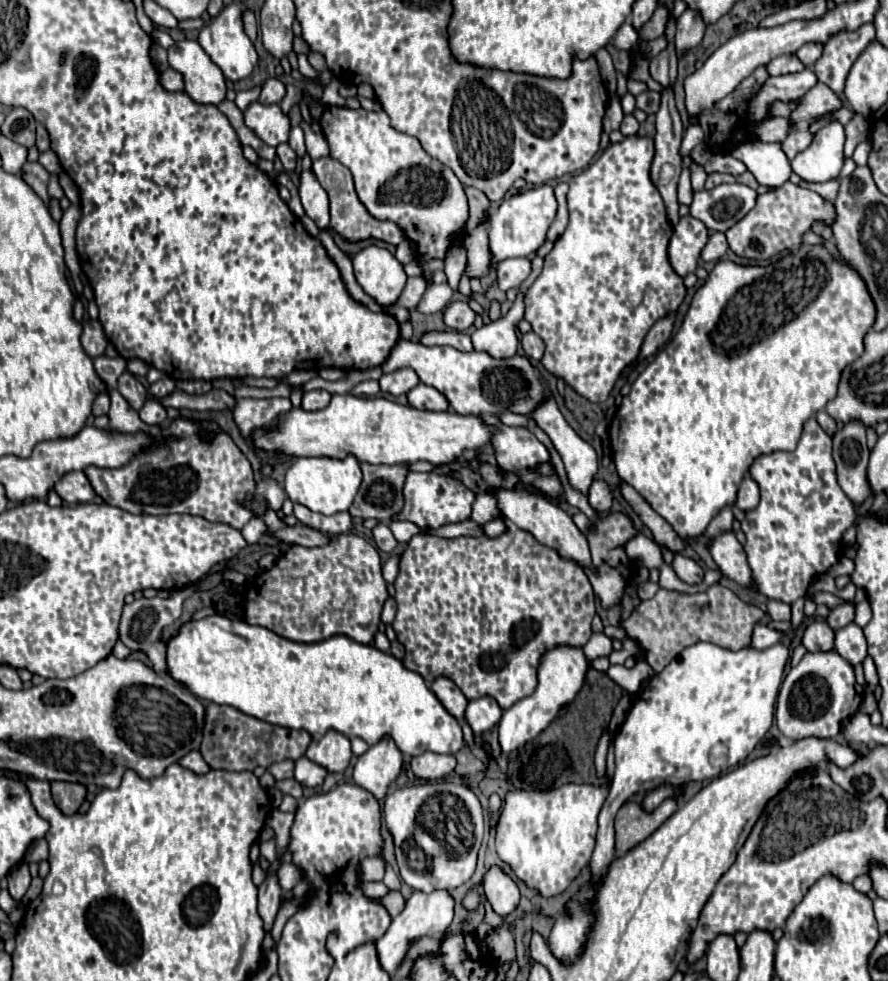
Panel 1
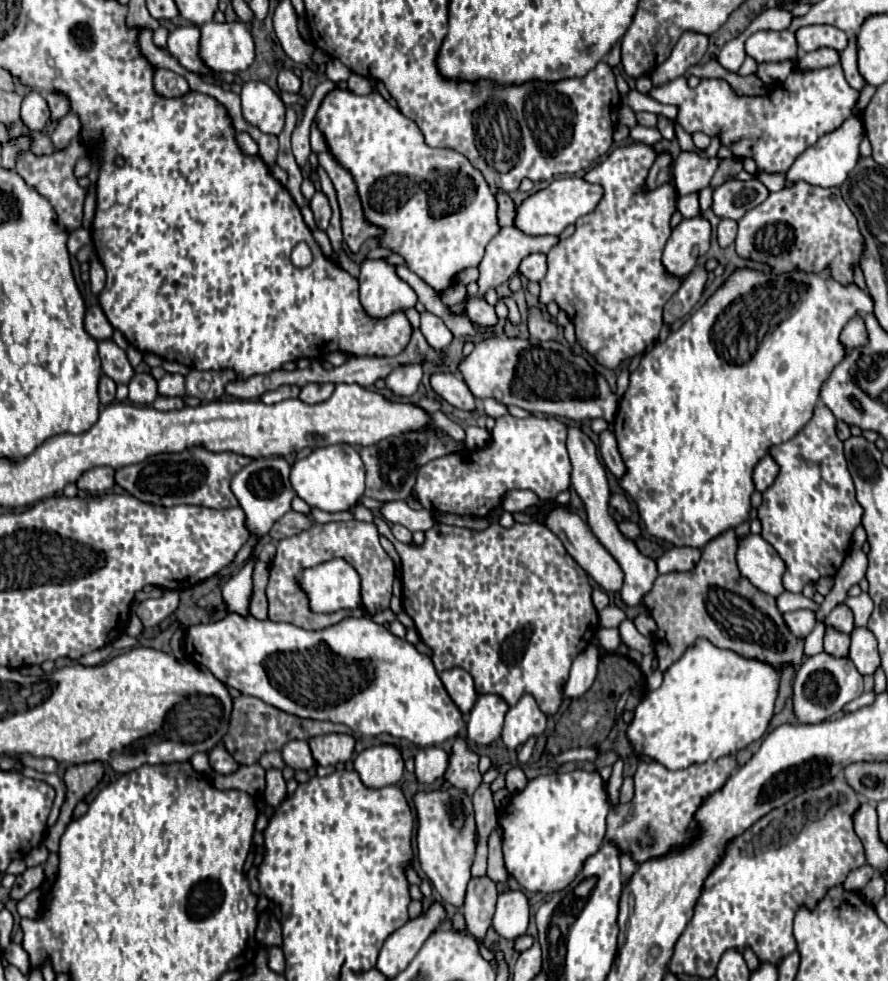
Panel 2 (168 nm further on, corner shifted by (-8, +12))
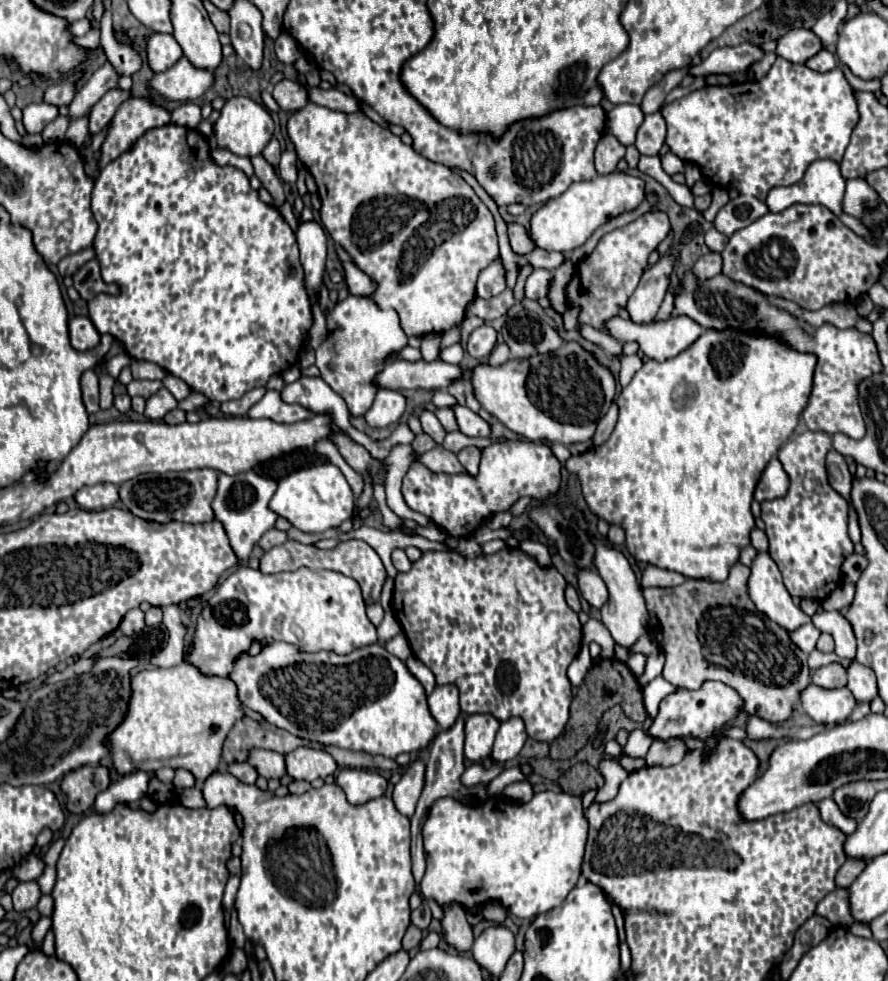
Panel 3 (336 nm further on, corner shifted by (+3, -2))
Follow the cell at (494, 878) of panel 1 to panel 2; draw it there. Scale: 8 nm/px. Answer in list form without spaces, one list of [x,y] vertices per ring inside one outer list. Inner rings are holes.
[[[506,890],[498,896],[492,928],[498,936],[514,940],[526,934],[528,928],[528,898],[522,890]]]

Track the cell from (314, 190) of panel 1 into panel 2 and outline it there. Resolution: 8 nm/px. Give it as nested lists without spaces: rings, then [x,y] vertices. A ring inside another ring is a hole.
[[[316,192],[316,194],[314,194],[314,198],[310,200],[310,210],[314,212],[316,226],[318,226],[320,230],[326,230],[328,224],[330,224],[332,210],[330,210],[330,204],[328,204],[328,198],[324,196],[324,192]]]

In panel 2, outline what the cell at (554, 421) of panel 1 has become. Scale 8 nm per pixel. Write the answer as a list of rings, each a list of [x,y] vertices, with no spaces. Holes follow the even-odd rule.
[[[576,426],[568,428],[568,454],[572,460],[572,486],[576,490],[576,494],[580,496],[580,500],[584,502],[586,514],[588,514],[588,526],[592,530],[592,534],[596,536],[596,540],[612,554],[612,558],[620,564],[622,572],[624,572],[624,586],[620,590],[622,602],[626,606],[638,606],[644,602],[644,596],[650,592],[654,580],[658,578],[658,570],[654,560],[650,560],[648,556],[642,556],[640,550],[636,548],[634,540],[626,538],[616,520],[610,516],[608,512],[608,500],[610,500],[610,488],[608,488],[608,480],[606,480],[606,472],[598,460],[598,452],[594,442]]]

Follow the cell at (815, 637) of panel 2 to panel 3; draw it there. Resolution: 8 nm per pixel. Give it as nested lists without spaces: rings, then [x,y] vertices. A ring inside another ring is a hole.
[[[817,648],[809,654],[809,660],[807,660],[807,664],[809,664],[809,670],[811,670],[811,672],[813,672],[815,668],[823,666],[823,664],[829,664],[829,662],[841,662],[841,664],[847,668],[847,664],[849,664],[851,660],[839,660],[839,656],[835,656],[833,652],[831,652],[831,654],[825,654],[825,652],[819,652]]]

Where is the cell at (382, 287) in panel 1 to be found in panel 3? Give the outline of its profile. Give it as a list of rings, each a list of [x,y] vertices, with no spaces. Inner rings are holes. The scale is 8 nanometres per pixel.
[[[349,294],[327,316],[327,328],[337,330],[329,334],[325,342],[315,350],[315,366],[321,370],[321,378],[339,392],[353,416],[365,414],[375,398],[377,388],[371,384],[373,376],[383,368],[385,358],[391,352],[399,352],[407,344],[407,336],[401,328],[399,314],[395,310],[383,310],[373,298]]]

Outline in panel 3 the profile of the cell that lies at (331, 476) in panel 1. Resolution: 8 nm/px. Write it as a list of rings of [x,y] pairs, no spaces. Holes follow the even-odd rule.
[[[323,462],[309,468],[301,468],[281,478],[277,492],[269,502],[269,508],[275,514],[287,518],[301,532],[315,534],[315,532],[325,532],[329,528],[339,528],[341,522],[351,518],[353,494],[341,470],[331,462]]]

